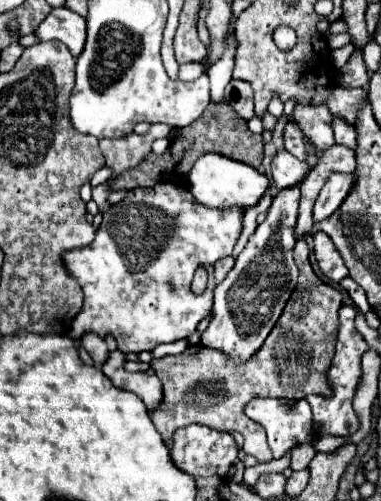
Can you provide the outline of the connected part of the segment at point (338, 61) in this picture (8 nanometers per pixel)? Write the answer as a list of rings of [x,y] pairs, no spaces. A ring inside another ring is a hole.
[[[349,43],[340,49],[331,52],[332,64],[336,69],[340,69],[350,58],[350,55],[354,51],[353,43]]]

